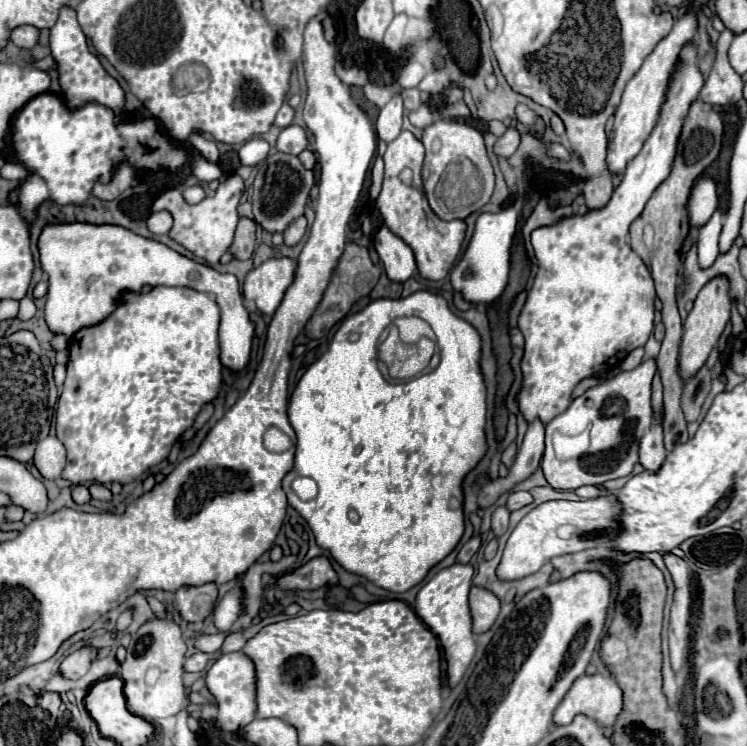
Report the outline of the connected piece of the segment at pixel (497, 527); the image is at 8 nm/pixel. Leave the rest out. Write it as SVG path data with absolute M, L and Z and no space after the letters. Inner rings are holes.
M497 507L493 511L493 519L491 519L491 531L495 533L495 537L501 537L507 531L509 525L509 511L507 507Z

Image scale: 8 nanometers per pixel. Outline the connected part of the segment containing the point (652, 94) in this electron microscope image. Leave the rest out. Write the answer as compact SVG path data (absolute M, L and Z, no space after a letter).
M687 13L685 17L677 19L671 33L657 43L655 51L651 55L647 55L641 69L627 83L627 87L623 91L623 99L615 111L615 123L613 123L613 131L611 131L609 145L607 145L607 159L605 161L607 161L607 169L611 175L625 173L625 165L641 151L641 145L645 143L645 139L653 131L657 117L659 117L659 109L661 109L663 99L665 99L665 91L667 91L667 83L669 83L671 71L673 71L673 65L679 59L681 47L695 39L695 31L697 31L695 13Z

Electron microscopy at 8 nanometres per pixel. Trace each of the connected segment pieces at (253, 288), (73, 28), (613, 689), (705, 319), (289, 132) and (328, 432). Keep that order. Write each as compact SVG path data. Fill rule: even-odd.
M275 257L247 273L243 283L243 297L253 301L265 315L273 315L295 277L295 259Z
M63 7L57 23L51 27L51 53L57 61L59 83L61 83L61 89L65 93L69 107L81 107L89 101L97 101L101 105L111 107L115 113L125 111L125 93L121 85L113 77L109 77L107 71L101 67L99 59L91 55L85 33L81 31L75 11L71 7Z
M581 675L553 713L555 725L569 725L573 717L585 715L599 727L611 727L621 713L623 695L611 675Z
M715 277L701 289L691 313L687 315L683 323L683 339L681 339L681 349L679 349L679 373L683 381L695 377L695 373L705 365L709 353L713 351L725 325L729 323L729 311L731 311L729 283L725 277Z
M289 125L281 131L279 139L277 139L277 149L283 153L291 153L291 155L299 155L301 151L305 151L309 147L307 135L299 125Z
M420 290L405 299L377 299L373 303L369 303L365 309L361 309L361 313L355 313L347 316L341 323L341 327L337 329L332 338L327 351L321 355L321 359L317 359L303 375L293 391L288 405L288 418L291 427L295 429L297 435L297 443L295 443L295 463L293 463L293 471L289 471L283 479L283 489L289 497L289 505L299 511L299 515L309 523L317 545L323 549L329 549L329 553L333 555L333 559L347 571L357 573L367 577L371 583L375 583L377 587L383 587L387 591L393 593L403 593L407 589L411 589L413 585L421 583L423 577L427 575L427 571L437 565L443 557L447 557L455 545L459 543L461 535L463 535L463 509L461 507L451 507L451 505L461 505L463 495L461 495L461 481L463 477L481 461L481 457L487 451L487 443L485 443L485 383L483 383L483 373L481 373L481 341L479 341L479 333L461 317L457 317L455 313L451 313L448 302L441 295L433 295L429 291ZM397 317L421 317L425 319L435 335L437 335L437 343L443 351L441 355L441 363L439 367L429 373L429 375L421 375L409 383L387 383L383 379L383 375L377 369L377 339L381 335L381 331ZM295 477L311 477L317 487L319 493L315 499L311 501L301 501L293 489L291 483Z

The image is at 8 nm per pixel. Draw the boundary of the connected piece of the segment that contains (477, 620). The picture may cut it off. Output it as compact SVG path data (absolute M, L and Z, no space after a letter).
M473 585L469 593L469 609L473 617L473 633L485 633L499 615L499 601L487 589Z

